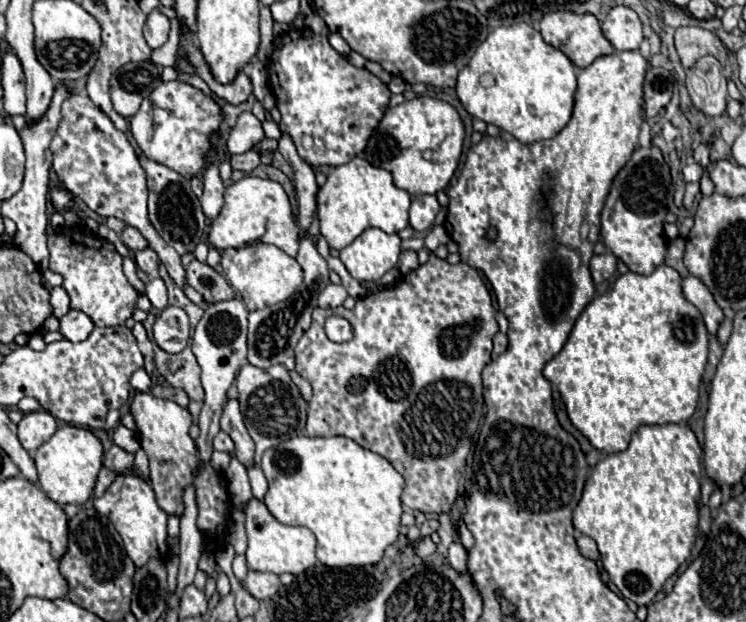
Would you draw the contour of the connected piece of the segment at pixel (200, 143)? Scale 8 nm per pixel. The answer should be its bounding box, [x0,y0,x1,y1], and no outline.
[129,80,221,178]

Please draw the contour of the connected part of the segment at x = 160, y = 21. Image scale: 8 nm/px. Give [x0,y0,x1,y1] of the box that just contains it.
[145,10,169,50]

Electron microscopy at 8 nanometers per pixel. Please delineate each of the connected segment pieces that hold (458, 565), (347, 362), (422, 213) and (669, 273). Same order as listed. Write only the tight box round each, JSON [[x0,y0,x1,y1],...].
[[447,542,467,572],[295,254,499,514],[409,196,439,232],[543,264,707,454]]

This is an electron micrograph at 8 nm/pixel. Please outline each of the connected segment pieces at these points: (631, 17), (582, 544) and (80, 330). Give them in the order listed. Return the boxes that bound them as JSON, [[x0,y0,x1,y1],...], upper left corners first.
[[601,6,643,52],[577,536,599,560],[59,310,95,342]]

